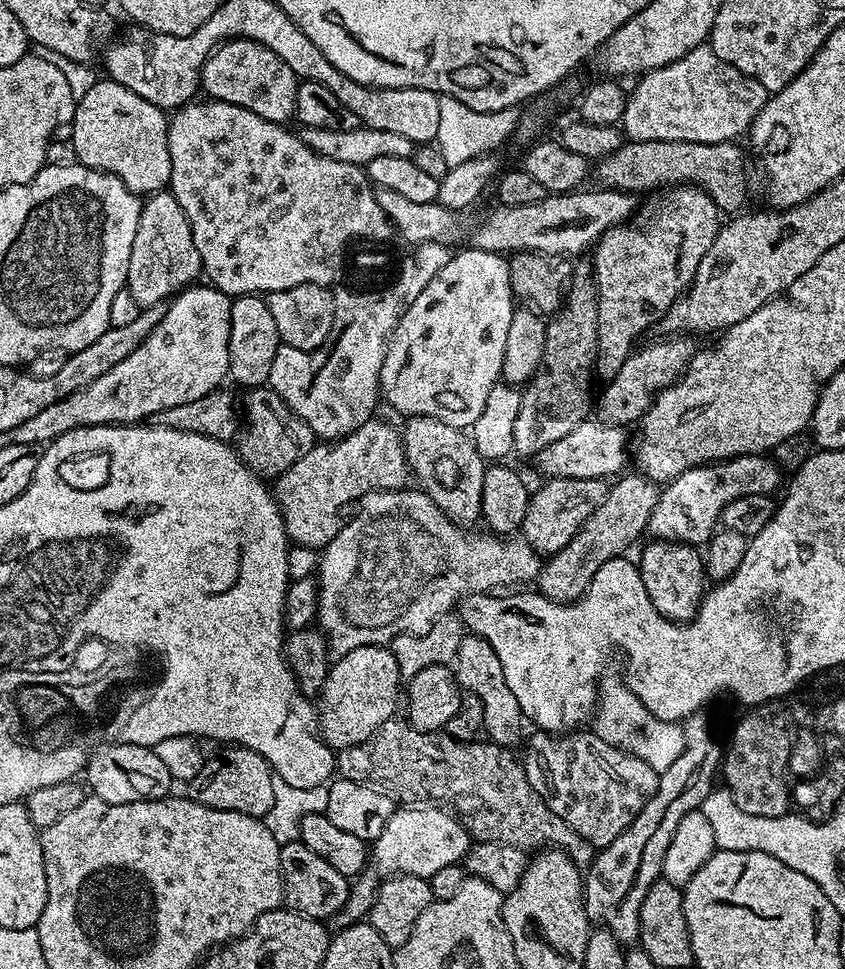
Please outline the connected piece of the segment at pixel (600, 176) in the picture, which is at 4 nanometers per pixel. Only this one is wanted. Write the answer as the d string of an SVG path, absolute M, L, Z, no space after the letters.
M633 140L621 143L614 154L604 157L594 168L594 180L600 188L612 188L615 192L630 192L641 194L651 188L663 189L665 186L680 186L687 182L689 185L704 189L704 192L716 204L724 214L736 214L748 200L748 160L744 152L739 148L739 143L729 142L726 144L699 144L698 142L666 142L665 140L651 140L642 142Z

